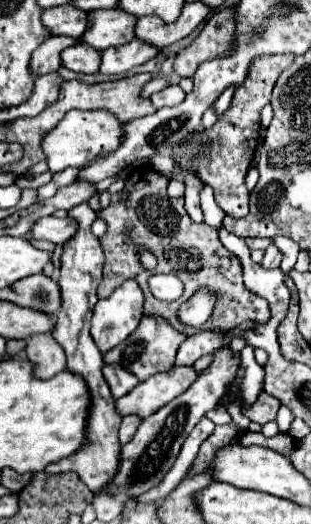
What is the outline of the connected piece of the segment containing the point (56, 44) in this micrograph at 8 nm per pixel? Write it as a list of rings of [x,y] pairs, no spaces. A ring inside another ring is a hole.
[[[48,37],[44,43],[40,43],[36,47],[36,51],[32,53],[30,59],[30,71],[36,75],[46,75],[56,71],[62,63],[60,63],[60,51],[64,47],[74,45],[74,39],[68,37]]]

